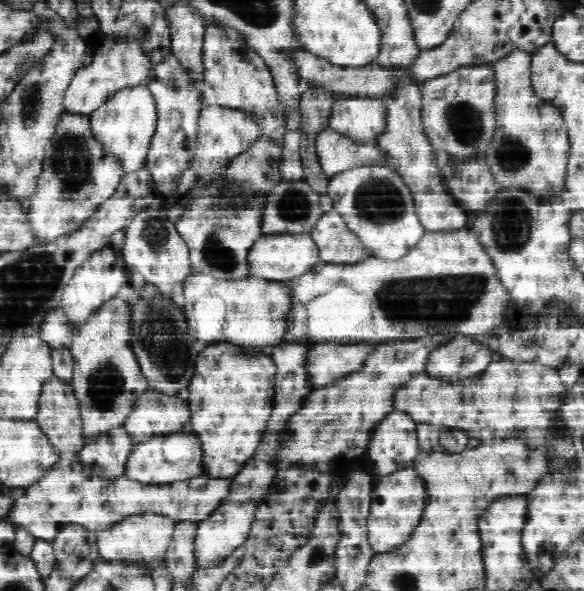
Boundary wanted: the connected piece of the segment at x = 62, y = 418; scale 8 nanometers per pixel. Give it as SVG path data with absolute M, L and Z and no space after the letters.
M52 375L44 381L35 421L61 454L78 456L79 450L89 441L83 434L79 400L75 397L73 386L59 376Z

